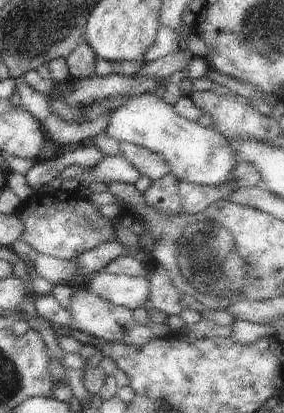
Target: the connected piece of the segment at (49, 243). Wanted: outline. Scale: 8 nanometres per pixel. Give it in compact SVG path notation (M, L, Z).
M53 189L49 194L34 192L17 211L24 231L20 240L28 243L39 254L62 260L73 259L84 251L92 250L102 243L117 240L120 218L109 218L101 207L93 207L79 192Z

